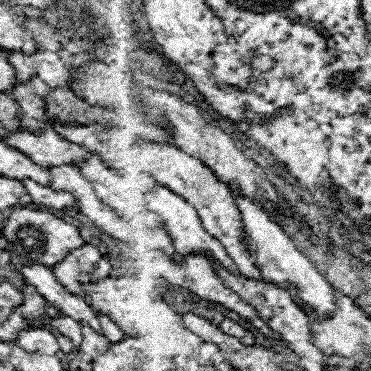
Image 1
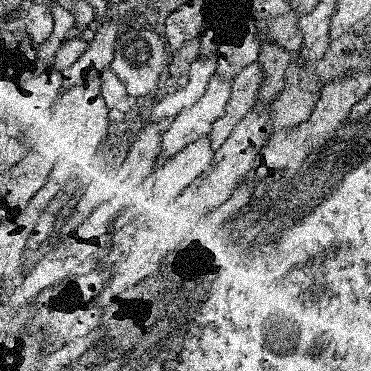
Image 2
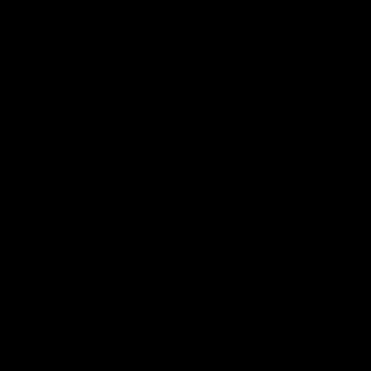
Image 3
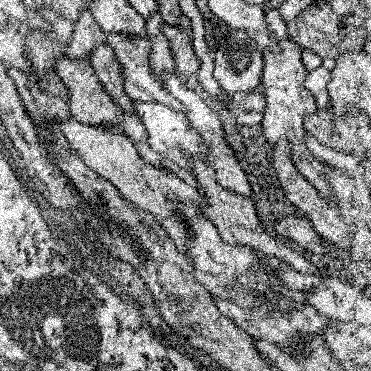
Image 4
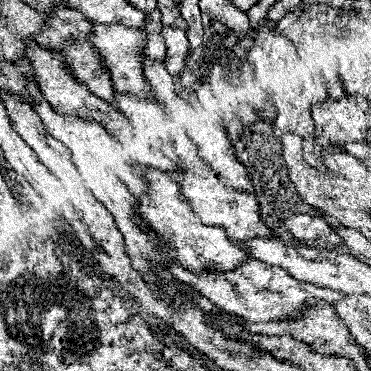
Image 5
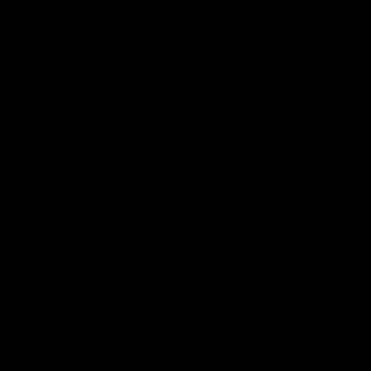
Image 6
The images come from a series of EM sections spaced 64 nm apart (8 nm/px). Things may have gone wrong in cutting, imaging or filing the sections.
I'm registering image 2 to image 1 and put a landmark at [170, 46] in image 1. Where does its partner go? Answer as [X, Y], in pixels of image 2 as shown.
[343, 179]

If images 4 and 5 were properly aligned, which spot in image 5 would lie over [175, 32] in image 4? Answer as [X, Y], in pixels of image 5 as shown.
[179, 35]

